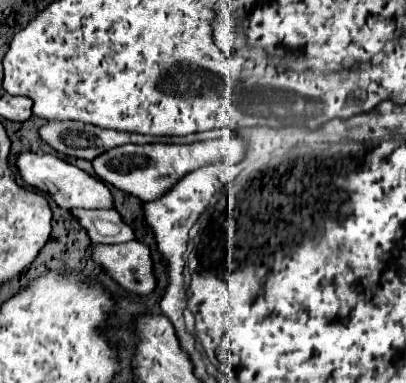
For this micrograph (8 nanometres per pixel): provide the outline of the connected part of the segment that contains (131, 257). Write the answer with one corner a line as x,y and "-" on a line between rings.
140,241
94,245
94,261
100,263
116,283
132,293
150,295
156,287
150,249

